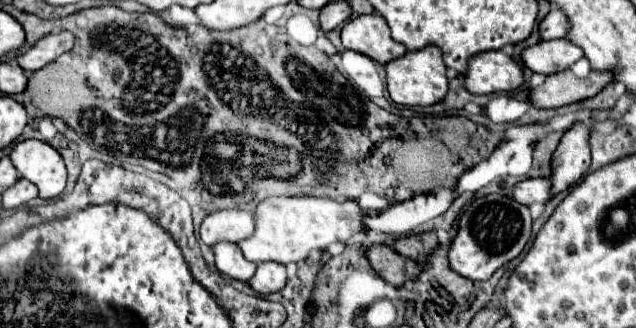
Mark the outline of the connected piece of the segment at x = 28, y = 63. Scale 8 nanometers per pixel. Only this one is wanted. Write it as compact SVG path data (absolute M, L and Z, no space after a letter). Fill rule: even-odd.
M70 31L46 35L32 49L28 49L26 53L20 53L16 61L24 71L34 73L44 65L52 63L54 59L58 59L62 53L68 53L72 47L74 47L74 35Z

